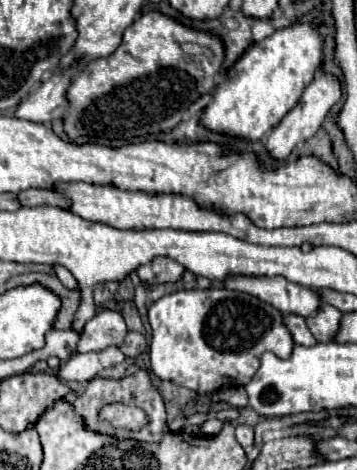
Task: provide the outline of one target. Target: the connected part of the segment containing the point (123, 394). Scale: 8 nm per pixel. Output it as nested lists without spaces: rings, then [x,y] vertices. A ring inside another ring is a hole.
[[[137,371],[135,375],[129,375],[129,377],[123,377],[123,379],[105,379],[105,377],[93,377],[87,387],[83,389],[81,395],[77,395],[77,399],[73,402],[75,411],[83,417],[85,428],[94,432],[115,436],[119,440],[135,439],[135,441],[145,441],[145,443],[159,443],[163,439],[167,428],[167,414],[165,409],[165,403],[163,403],[163,397],[161,393],[153,387],[151,379],[149,379],[149,373],[147,371]],[[109,403],[127,403],[127,405],[135,405],[135,407],[141,407],[147,411],[149,415],[149,425],[138,432],[133,432],[127,429],[119,429],[113,427],[107,421],[103,423],[103,420],[99,419],[99,409],[103,408],[103,405],[109,405]]]

